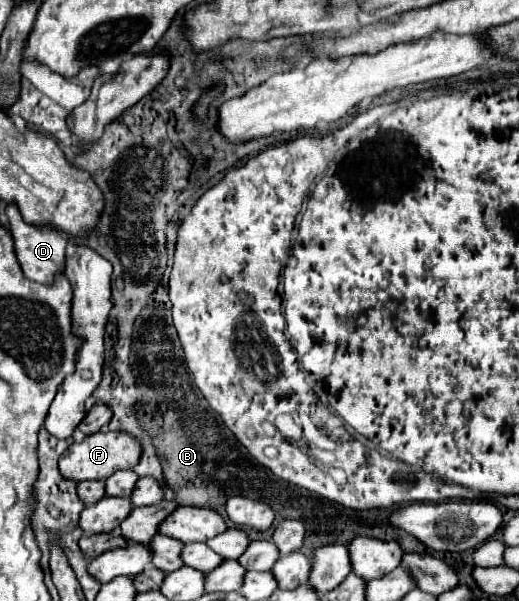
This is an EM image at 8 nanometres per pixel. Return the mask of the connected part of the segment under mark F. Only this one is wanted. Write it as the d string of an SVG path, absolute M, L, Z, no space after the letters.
M107 431L107 433L93 433L87 435L83 441L73 443L63 457L59 459L59 471L63 477L73 481L85 481L85 479L101 479L105 481L119 469L133 469L141 459L141 443L137 437L125 433L125 431Z

